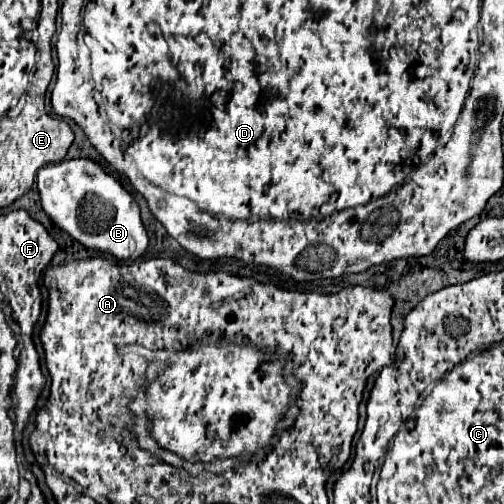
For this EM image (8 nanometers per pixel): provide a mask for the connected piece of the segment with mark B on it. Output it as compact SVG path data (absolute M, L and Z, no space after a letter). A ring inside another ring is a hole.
M73 158L47 164L37 174L37 190L51 220L85 248L105 252L115 260L137 260L145 252L149 236L141 222L139 206L133 206L131 194L97 162Z

